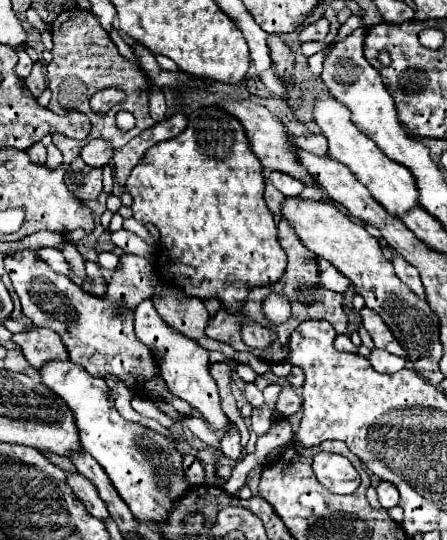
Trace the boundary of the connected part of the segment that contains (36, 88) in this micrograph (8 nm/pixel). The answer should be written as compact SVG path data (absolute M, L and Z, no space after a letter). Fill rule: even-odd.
M35 63L35 67L33 67L33 71L29 73L29 77L23 79L23 81L25 81L25 89L31 91L33 97L39 97L39 95L43 93L43 89L47 87L47 85L45 85L45 75L43 75L43 71L41 71L41 63Z

